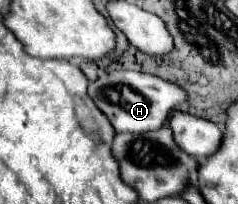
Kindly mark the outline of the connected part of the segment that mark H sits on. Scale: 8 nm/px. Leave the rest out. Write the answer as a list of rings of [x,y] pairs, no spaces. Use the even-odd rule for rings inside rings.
[[[101,72],[101,76],[89,84],[89,96],[95,104],[107,114],[109,122],[117,132],[151,132],[161,128],[171,112],[175,112],[183,102],[187,102],[189,94],[183,86],[173,84],[169,80],[161,80],[153,74],[143,72]]]

